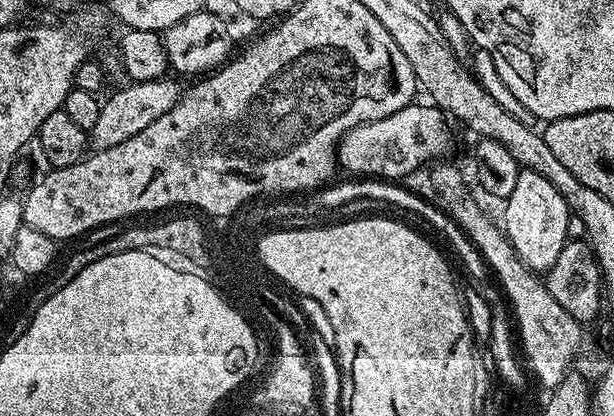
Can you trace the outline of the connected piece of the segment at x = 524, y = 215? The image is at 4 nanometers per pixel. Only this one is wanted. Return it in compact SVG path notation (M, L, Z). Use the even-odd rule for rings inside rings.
M523 170L520 178L516 178L516 186L512 194L504 202L506 208L506 224L504 231L512 242L519 258L537 274L544 274L560 258L560 250L564 250L568 234L568 218L571 216L568 202L548 182L548 178L540 178L540 174Z

